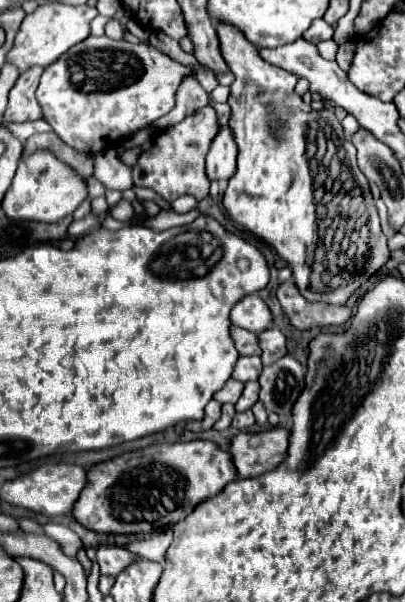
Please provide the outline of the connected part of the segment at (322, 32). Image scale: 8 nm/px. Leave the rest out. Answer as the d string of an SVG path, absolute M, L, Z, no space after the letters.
M324 18L314 20L314 22L310 24L310 28L306 30L306 34L304 34L304 38L310 40L310 42L314 42L314 44L318 44L318 42L322 42L322 40L330 40L332 36L334 36L334 28L332 28Z

